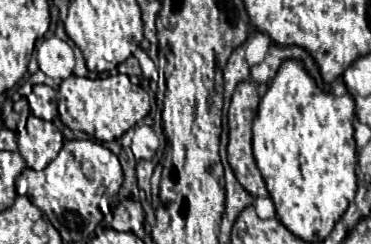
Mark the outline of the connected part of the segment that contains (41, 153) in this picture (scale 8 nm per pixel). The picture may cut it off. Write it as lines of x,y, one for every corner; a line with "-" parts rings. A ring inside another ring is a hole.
30,115
24,123
16,127
18,151
28,163
28,167
40,171
44,169
62,149
64,137
54,127
52,121
45,121

